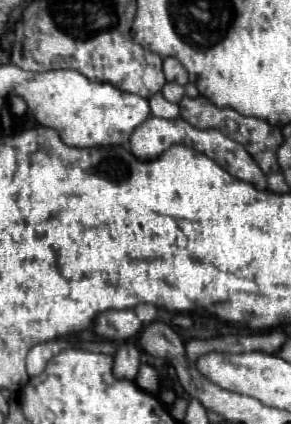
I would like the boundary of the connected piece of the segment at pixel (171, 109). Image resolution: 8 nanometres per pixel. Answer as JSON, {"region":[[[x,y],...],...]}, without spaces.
{"region":[[[154,94],[152,98],[148,98],[150,102],[150,112],[152,116],[158,116],[158,118],[178,118],[180,116],[180,108],[168,100],[164,100],[162,94]]]}

